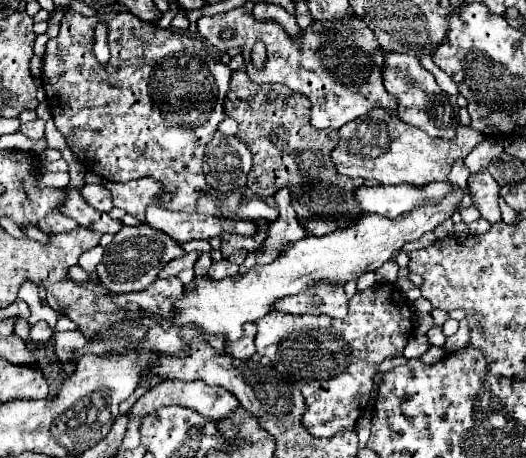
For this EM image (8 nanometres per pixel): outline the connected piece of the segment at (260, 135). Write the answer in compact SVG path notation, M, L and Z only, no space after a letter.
M238 70L230 78L228 98L224 100L226 116L238 122L238 136L250 146L254 166L248 172L248 188L252 194L266 198L288 188L298 222L304 228L326 218L360 218L354 190L364 184L362 178L340 176L330 160L332 148L338 144L336 130L316 130L310 126L310 102L304 94L296 94L280 84L254 84L246 72Z

